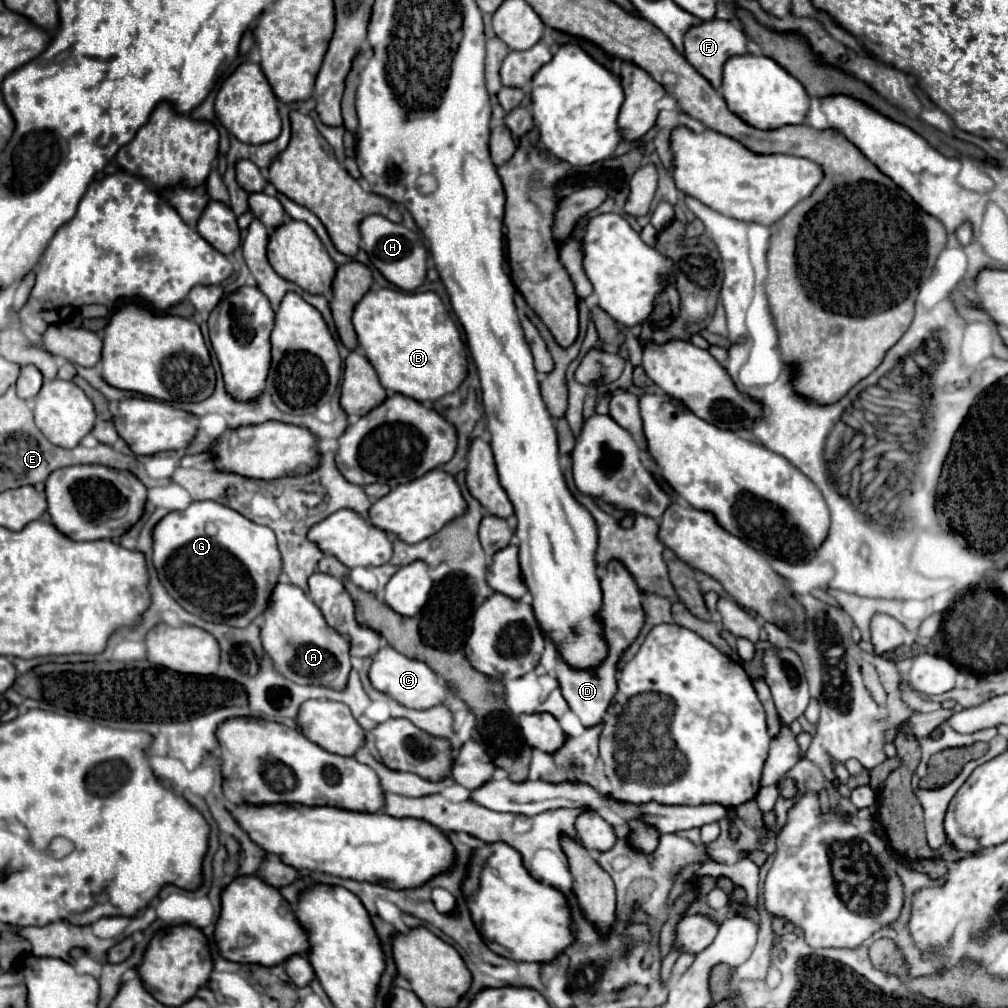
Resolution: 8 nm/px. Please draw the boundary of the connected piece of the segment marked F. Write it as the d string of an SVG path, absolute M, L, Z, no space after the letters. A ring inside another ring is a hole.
M713 19L707 23L701 23L697 27L691 27L689 33L685 35L685 59L715 87L721 87L721 75L723 75L723 65L729 57L735 55L745 55L749 53L747 49L747 39L741 27L737 27L737 23L733 21L721 21L721 19Z

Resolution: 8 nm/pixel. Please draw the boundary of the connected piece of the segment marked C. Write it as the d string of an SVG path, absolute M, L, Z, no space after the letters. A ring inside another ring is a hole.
M389 645L379 649L379 653L373 657L369 679L375 689L391 695L395 701L411 709L431 709L435 705L441 705L445 695L449 693L449 689L439 681L435 671L425 661L409 659Z

